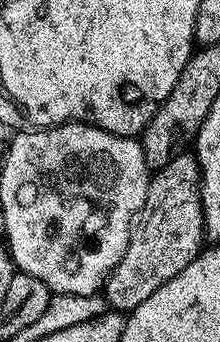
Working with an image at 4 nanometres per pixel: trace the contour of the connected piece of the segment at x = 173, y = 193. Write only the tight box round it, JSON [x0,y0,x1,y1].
[104,152,204,311]

